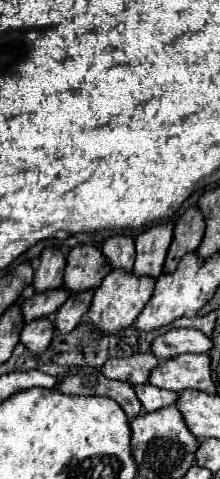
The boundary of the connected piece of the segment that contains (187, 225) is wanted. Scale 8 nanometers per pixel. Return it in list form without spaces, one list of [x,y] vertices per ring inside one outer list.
[[[192,206],[174,226],[174,238],[168,248],[164,272],[166,274],[174,272],[178,268],[178,262],[200,246],[202,236],[204,236],[204,216],[200,214],[198,206]]]

